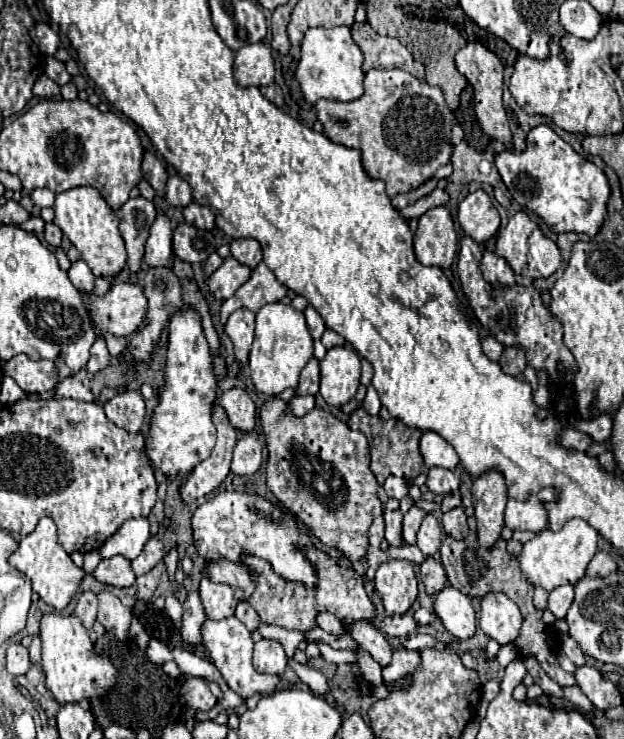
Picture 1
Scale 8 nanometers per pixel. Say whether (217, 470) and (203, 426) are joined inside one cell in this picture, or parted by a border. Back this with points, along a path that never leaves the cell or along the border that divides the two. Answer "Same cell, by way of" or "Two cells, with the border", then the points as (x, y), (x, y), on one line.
Two cells, with the border (179, 484), (191, 474), (191, 471), (201, 461), (209, 457), (215, 446), (216, 427), (212, 420), (212, 414), (216, 404)

